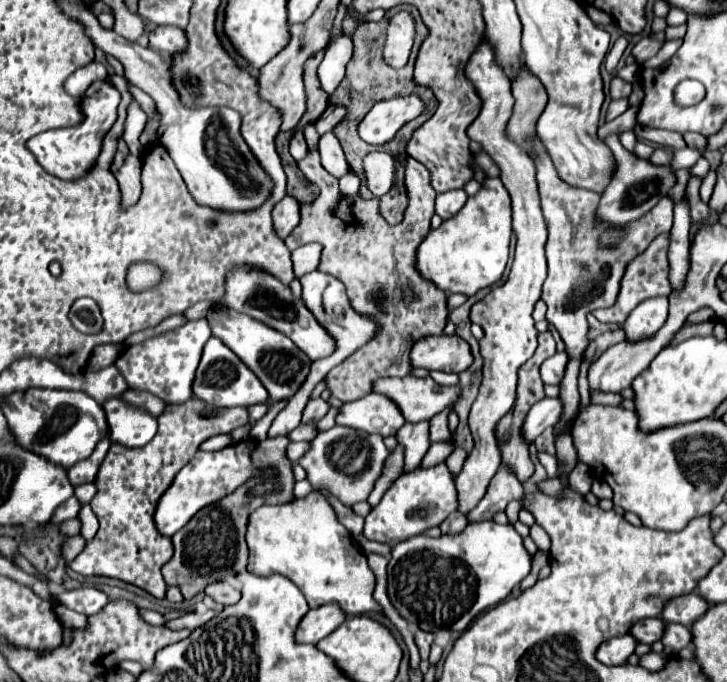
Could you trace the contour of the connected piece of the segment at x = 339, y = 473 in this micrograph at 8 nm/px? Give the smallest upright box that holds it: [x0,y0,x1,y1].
[298,426,390,506]

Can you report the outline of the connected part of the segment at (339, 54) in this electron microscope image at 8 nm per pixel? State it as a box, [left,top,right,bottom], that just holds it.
[318,36,352,98]

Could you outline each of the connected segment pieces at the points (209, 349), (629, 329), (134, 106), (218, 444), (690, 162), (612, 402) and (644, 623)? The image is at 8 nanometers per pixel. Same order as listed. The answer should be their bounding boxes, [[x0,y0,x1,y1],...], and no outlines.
[[192,338,268,408],[622,298,668,342],[124,100,146,154],[198,434,230,450],[670,147,702,172],[592,394,622,406],[630,618,664,644]]

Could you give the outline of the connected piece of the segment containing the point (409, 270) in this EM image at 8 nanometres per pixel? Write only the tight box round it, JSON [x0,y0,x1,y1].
[286,150,450,402]

